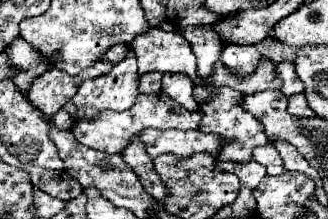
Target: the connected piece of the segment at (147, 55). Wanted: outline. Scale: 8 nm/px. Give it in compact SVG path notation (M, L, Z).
M149 28L131 42L131 52L137 58L139 76L147 72L183 72L197 84L193 50L177 30L163 32Z

